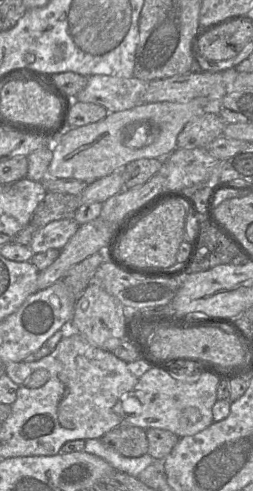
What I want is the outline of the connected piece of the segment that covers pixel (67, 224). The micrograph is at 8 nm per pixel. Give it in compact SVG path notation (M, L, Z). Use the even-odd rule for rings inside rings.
M74 218L53 221L37 230L29 248L34 255L50 249L61 250L76 234L79 227Z

